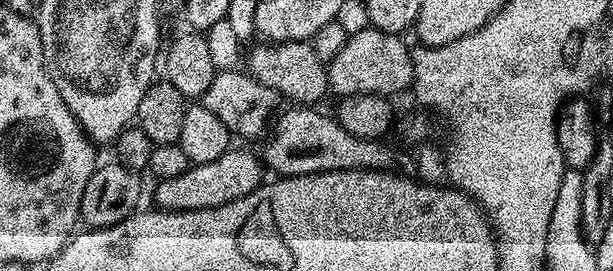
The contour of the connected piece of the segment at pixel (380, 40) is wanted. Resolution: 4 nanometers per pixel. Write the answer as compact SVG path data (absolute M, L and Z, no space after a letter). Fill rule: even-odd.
M363 28L349 33L346 44L334 60L327 63L328 85L336 96L346 94L382 94L393 96L399 90L407 91L412 84L413 51L408 51L399 34L383 34L381 30Z

